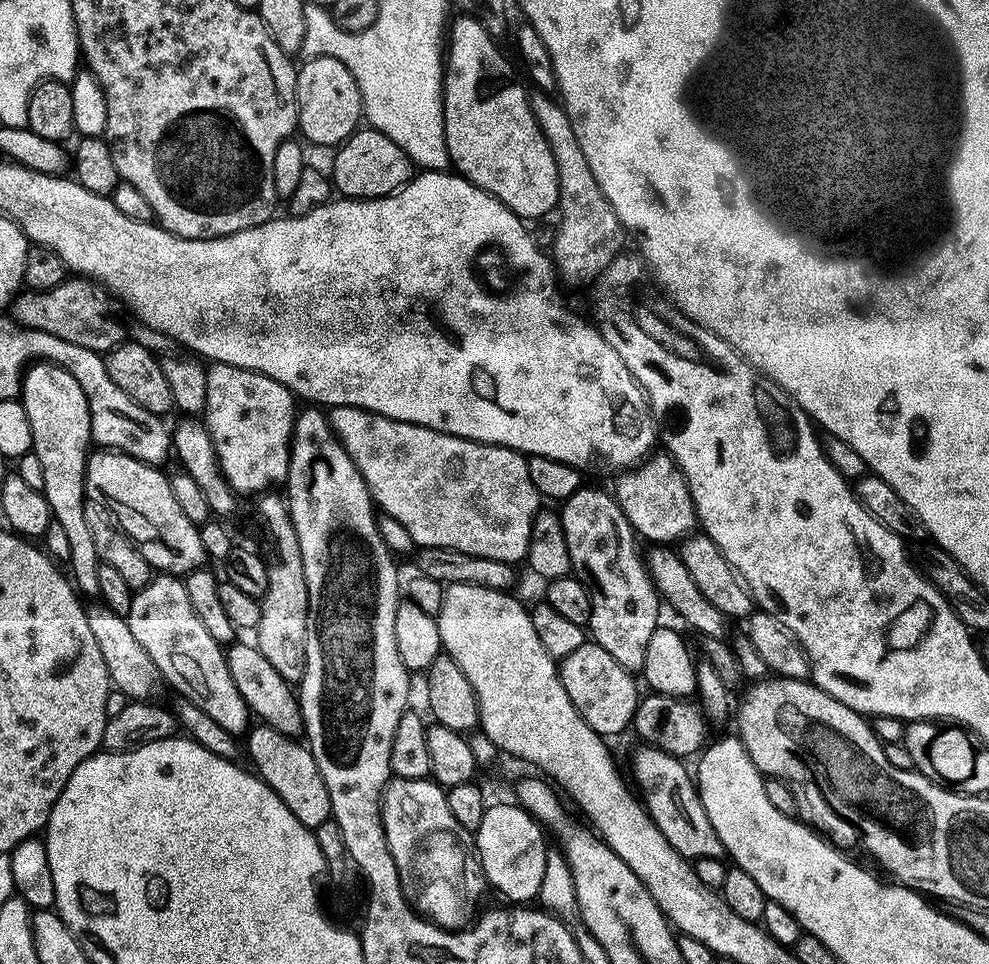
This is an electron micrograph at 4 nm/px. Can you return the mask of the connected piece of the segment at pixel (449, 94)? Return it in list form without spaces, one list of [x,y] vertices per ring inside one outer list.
[[[464,14],[459,17],[461,20],[453,19],[450,24],[450,35],[446,40],[446,71],[444,73],[444,133],[446,134],[446,146],[452,159],[451,167],[465,180],[470,181],[474,186],[478,186],[483,192],[489,192],[494,198],[498,198],[506,205],[515,216],[519,216],[525,222],[540,220],[543,216],[548,216],[557,211],[560,207],[560,183],[558,182],[558,166],[554,162],[554,154],[534,118],[532,109],[532,96],[530,92],[520,85],[520,76],[516,73],[517,65],[508,61],[508,56],[499,48],[497,37],[484,28],[478,20],[473,20],[471,16]]]

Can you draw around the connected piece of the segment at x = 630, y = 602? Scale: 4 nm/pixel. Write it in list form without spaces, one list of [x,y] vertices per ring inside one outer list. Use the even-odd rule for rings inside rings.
[[[651,583],[645,584],[612,584],[609,588],[600,588],[591,593],[592,623],[591,639],[618,666],[633,674],[643,673],[646,666],[646,650],[650,650],[650,638],[654,638],[656,629],[661,627],[660,604],[662,597]]]

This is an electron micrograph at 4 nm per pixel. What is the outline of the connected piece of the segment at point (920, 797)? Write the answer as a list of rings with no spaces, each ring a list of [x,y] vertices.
[[[769,679],[754,685],[738,704],[738,739],[744,743],[761,774],[788,782],[796,764],[801,764],[808,768],[825,802],[853,829],[860,824],[872,824],[896,840],[934,838],[936,816],[930,808],[930,798],[924,798],[925,776],[922,776],[922,792],[908,788],[904,772],[895,769],[888,758],[876,759],[868,755],[852,737],[820,720],[812,711],[811,703],[804,700],[809,683]]]

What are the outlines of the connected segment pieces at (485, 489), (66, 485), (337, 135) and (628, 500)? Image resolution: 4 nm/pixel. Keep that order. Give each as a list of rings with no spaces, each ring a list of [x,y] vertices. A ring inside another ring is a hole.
[[[361,408],[331,409],[330,419],[336,439],[358,466],[377,509],[383,515],[385,512],[390,519],[397,520],[421,549],[456,550],[513,566],[519,565],[519,560],[520,563],[527,561],[534,522],[542,510],[542,497],[534,482],[530,482],[528,461],[521,453],[493,444],[447,436]],[[412,520],[420,520],[420,532]]]
[[[37,362],[31,365],[24,373],[23,388],[22,403],[30,418],[30,430],[34,430],[32,452],[38,462],[42,462],[46,477],[44,499],[50,506],[53,521],[64,531],[64,540],[68,543],[68,556],[72,559],[71,579],[85,597],[99,597],[100,555],[98,546],[94,546],[94,538],[90,534],[90,525],[86,522],[84,509],[88,495],[88,457],[94,448],[90,402],[78,378],[74,378],[74,374],[70,374],[58,364]]]
[[[323,56],[311,58],[307,63],[305,68],[299,69],[296,77],[300,103],[299,135],[304,135],[303,139],[309,145],[312,143],[320,148],[339,149],[357,133],[365,119],[364,99],[358,90],[358,82],[354,82],[354,74],[350,74],[350,70],[342,66],[338,58]]]
[[[653,455],[617,480],[620,481],[614,487],[616,501],[618,506],[622,506],[622,514],[626,514],[641,541],[649,540],[652,544],[658,544],[656,546],[676,546],[697,531],[696,507],[688,483],[671,456]]]

